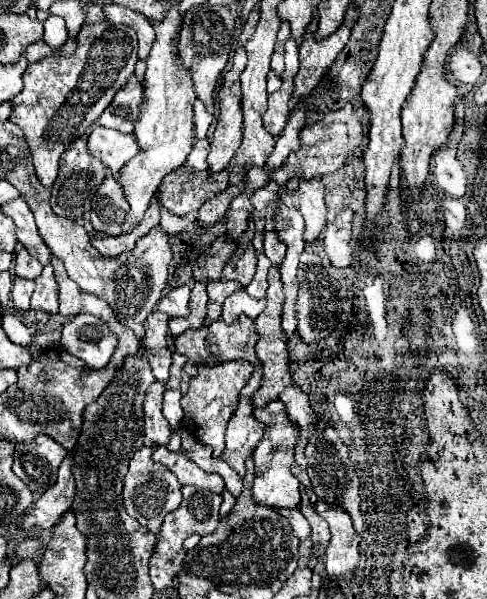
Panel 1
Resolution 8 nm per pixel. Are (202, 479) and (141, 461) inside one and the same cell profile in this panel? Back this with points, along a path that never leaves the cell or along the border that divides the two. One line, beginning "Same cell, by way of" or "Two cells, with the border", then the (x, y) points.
Two cells, with the border (155, 446), (152, 460), (155, 463), (167, 466), (183, 486)

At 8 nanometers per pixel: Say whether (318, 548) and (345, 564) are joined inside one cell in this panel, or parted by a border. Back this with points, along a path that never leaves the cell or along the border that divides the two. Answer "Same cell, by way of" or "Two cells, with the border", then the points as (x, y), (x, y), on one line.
Two cells, with the border (314, 505), (316, 512), (328, 522), (330, 529), (330, 543), (322, 559)

